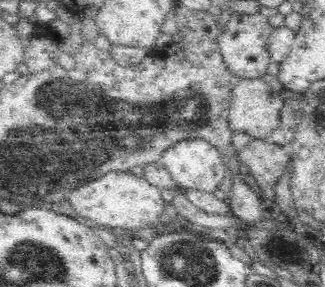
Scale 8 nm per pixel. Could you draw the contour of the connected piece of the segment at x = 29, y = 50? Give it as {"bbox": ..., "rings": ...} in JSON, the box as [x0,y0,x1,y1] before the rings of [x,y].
{"bbox":[16,22,63,77],"rings":[[[48,22],[36,27],[32,34],[21,40],[21,43],[23,58],[16,66],[16,72],[23,77],[50,70],[63,54],[60,49],[60,37],[50,31]]]}

